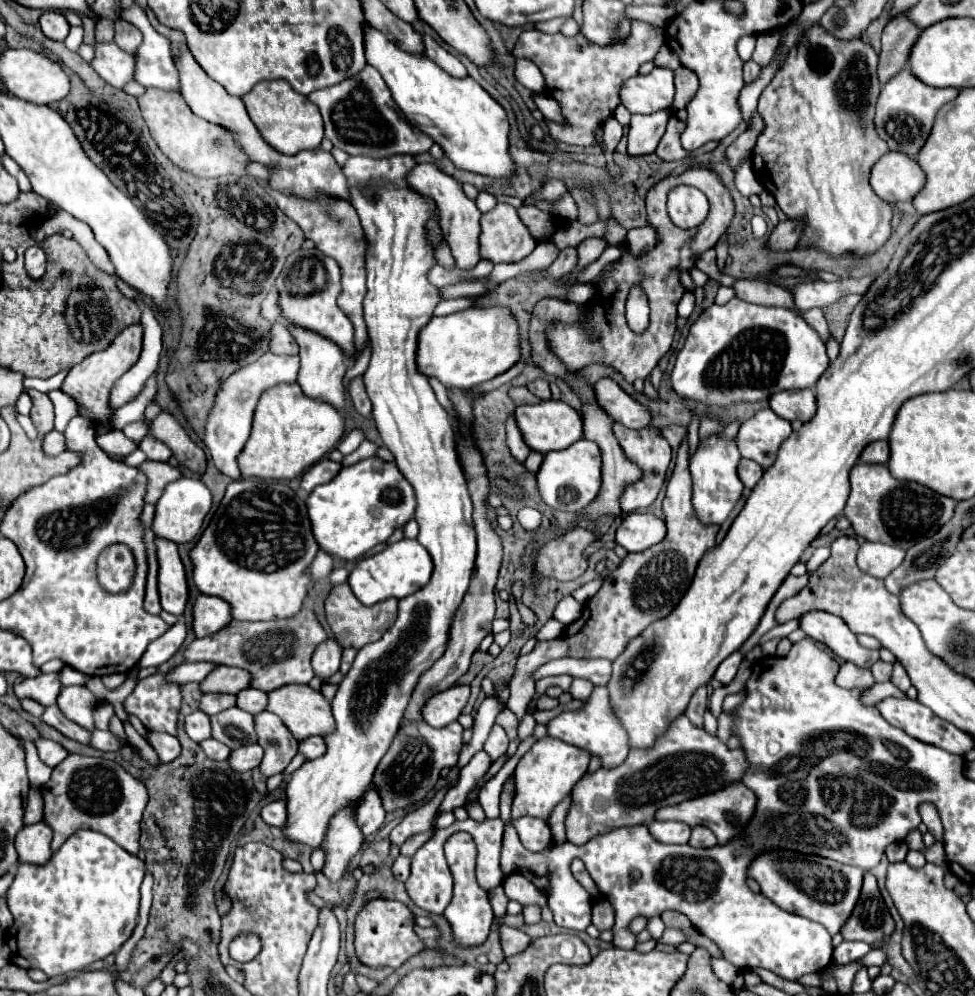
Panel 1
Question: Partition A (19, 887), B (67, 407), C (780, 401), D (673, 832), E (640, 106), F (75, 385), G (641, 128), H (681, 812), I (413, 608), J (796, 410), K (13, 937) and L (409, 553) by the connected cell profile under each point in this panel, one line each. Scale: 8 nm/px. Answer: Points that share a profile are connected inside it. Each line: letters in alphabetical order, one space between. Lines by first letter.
A K
B
C J
D
E
F
G
H
I
L

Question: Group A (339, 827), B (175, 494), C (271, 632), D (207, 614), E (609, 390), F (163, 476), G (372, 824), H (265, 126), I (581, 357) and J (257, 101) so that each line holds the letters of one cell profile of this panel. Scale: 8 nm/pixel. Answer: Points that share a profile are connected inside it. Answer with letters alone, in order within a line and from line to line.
A
B
C
D
E
F
G
H J
I

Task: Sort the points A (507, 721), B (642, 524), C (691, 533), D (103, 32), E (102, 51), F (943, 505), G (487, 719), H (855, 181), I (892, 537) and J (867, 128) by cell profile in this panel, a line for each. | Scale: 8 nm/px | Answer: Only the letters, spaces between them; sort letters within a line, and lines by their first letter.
A
B
C
D
E
F I
G
H J

